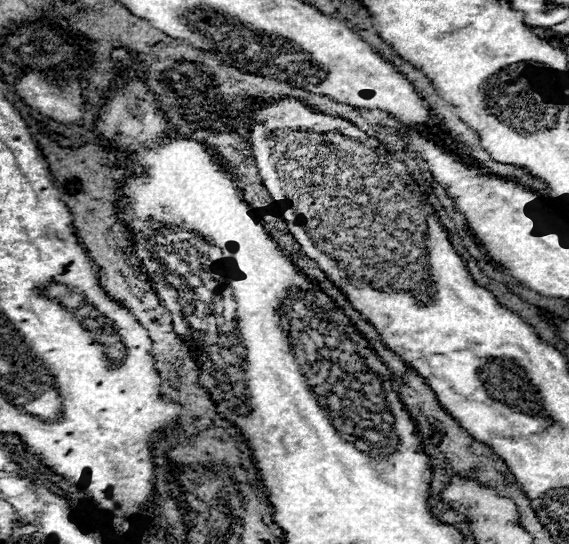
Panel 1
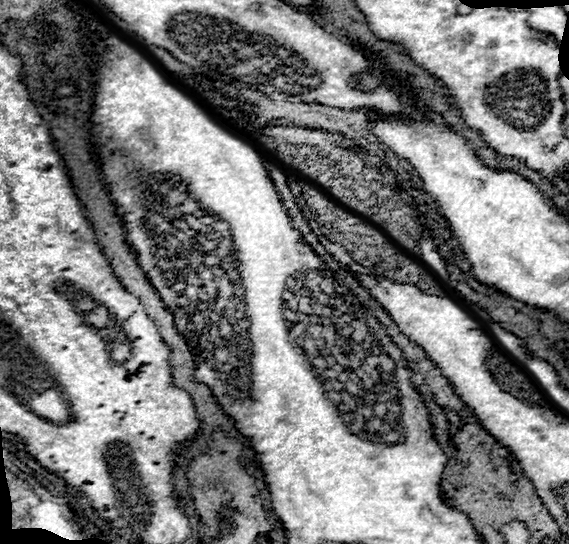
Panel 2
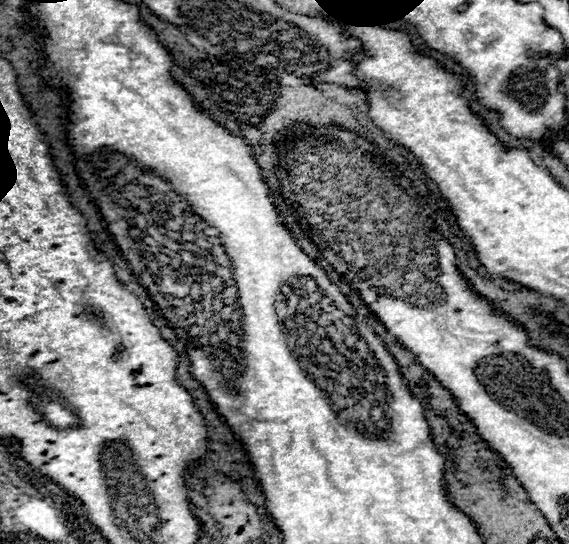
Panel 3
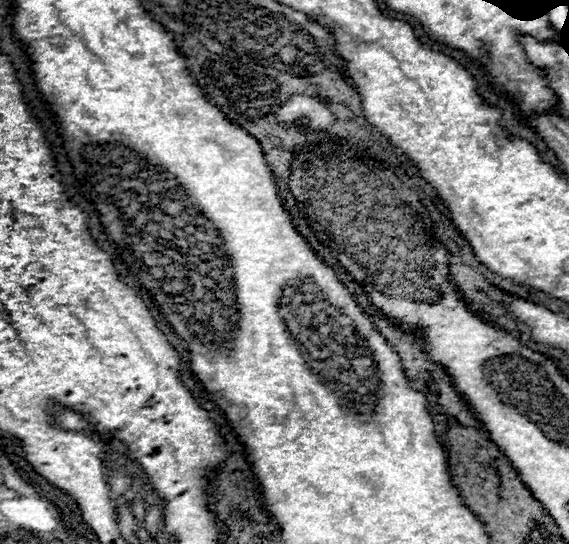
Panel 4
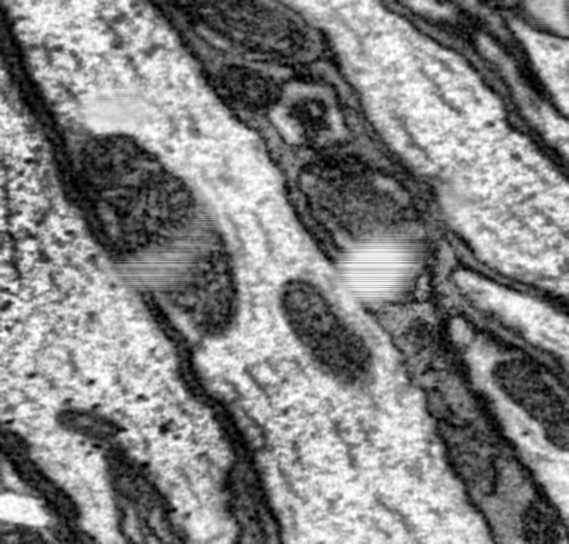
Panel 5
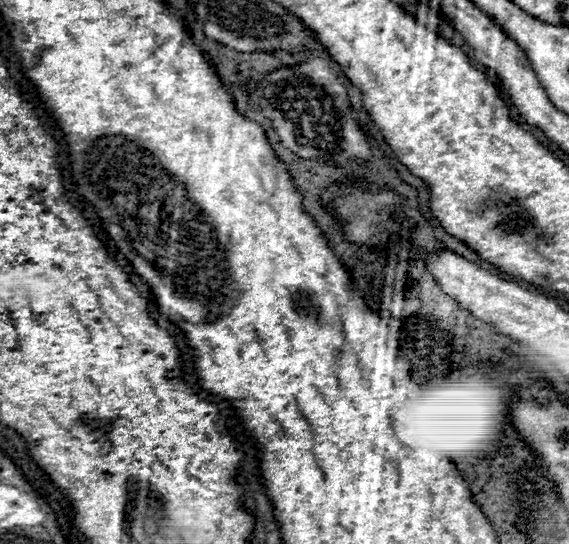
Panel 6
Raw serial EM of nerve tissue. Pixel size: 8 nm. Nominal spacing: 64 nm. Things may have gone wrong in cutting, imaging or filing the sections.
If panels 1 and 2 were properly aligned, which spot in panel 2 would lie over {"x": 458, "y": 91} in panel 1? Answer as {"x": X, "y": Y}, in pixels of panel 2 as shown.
{"x": 451, "y": 98}

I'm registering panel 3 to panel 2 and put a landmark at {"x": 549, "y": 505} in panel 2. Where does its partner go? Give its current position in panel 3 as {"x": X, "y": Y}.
{"x": 542, "y": 513}

